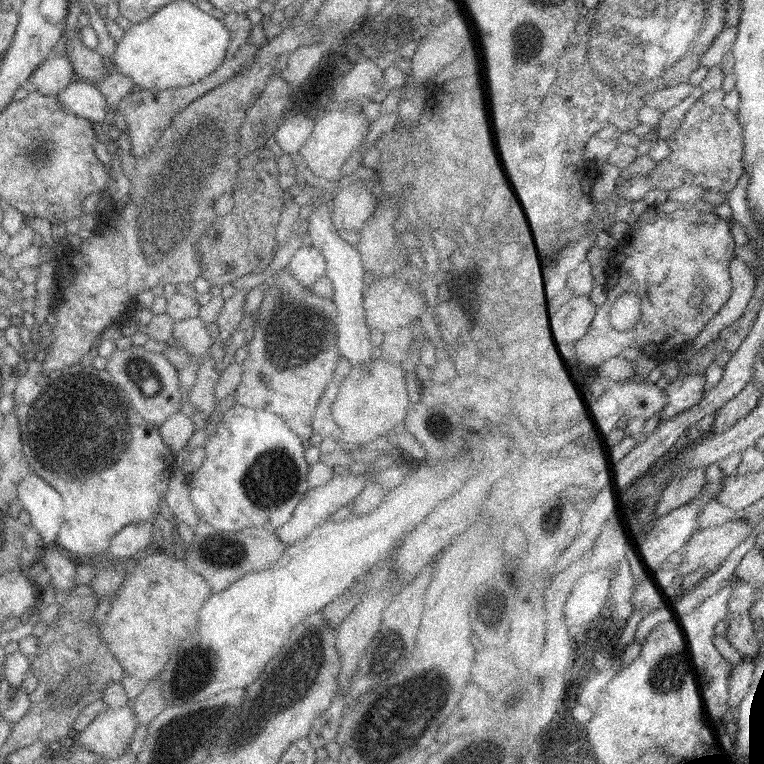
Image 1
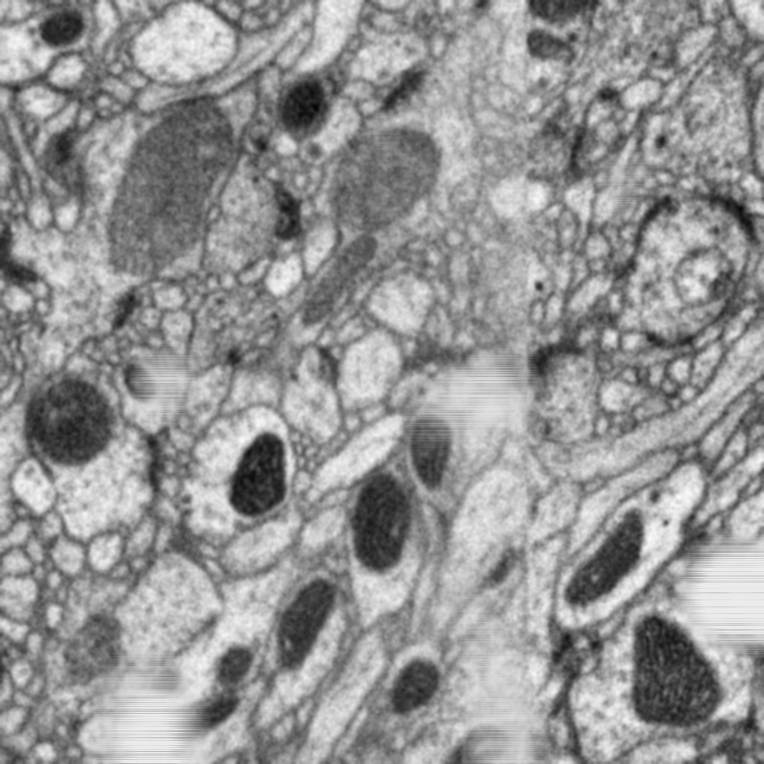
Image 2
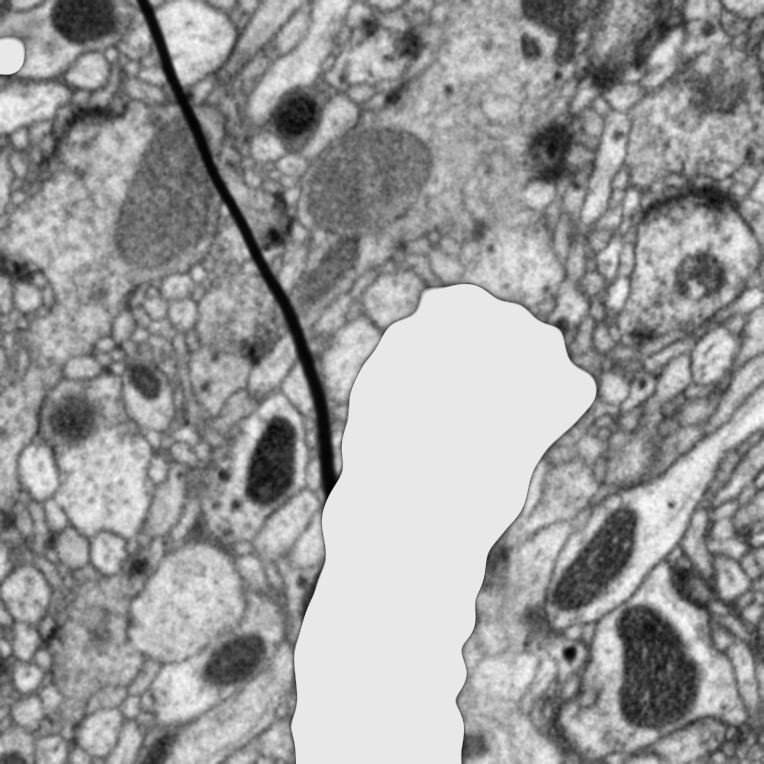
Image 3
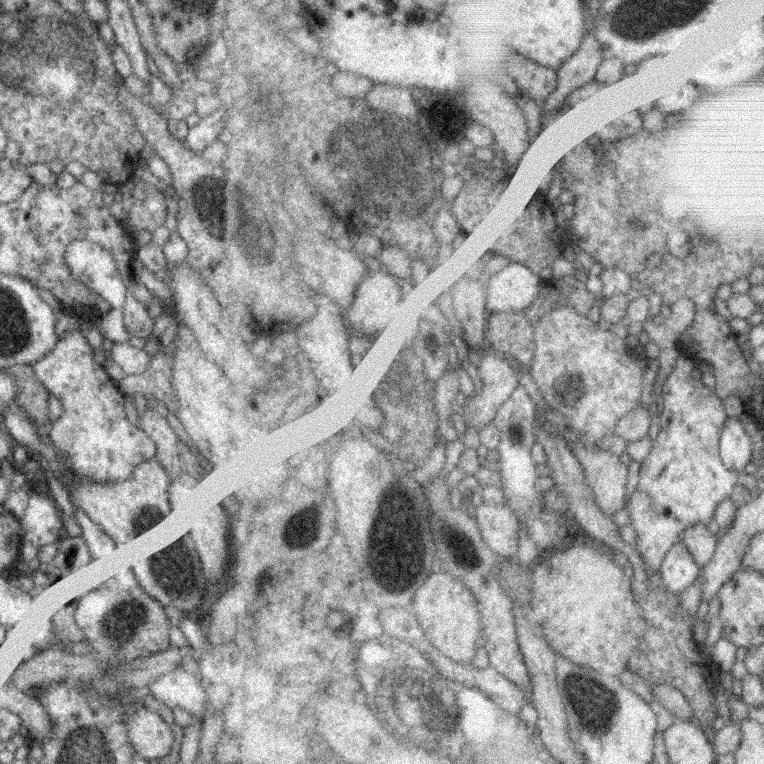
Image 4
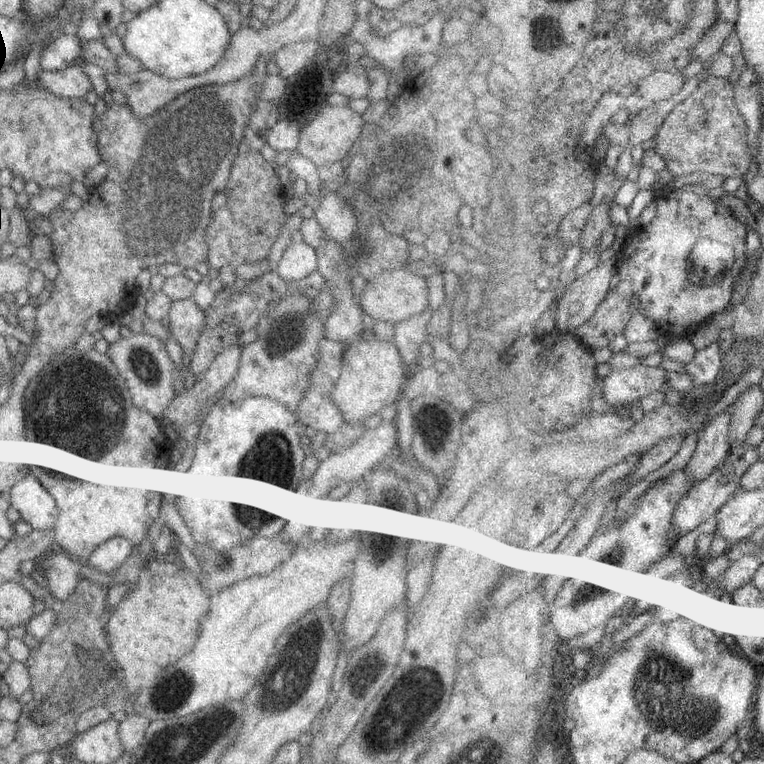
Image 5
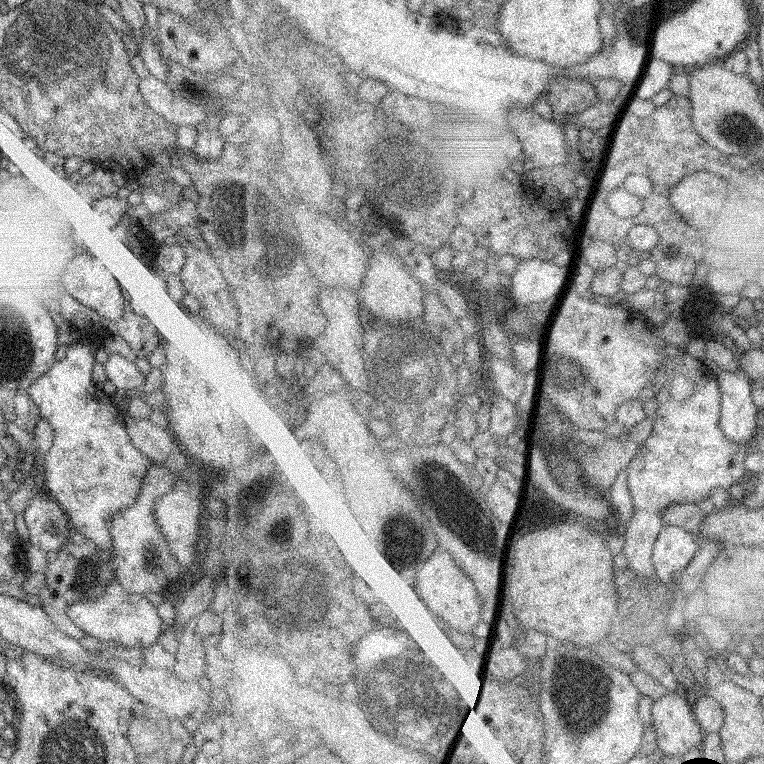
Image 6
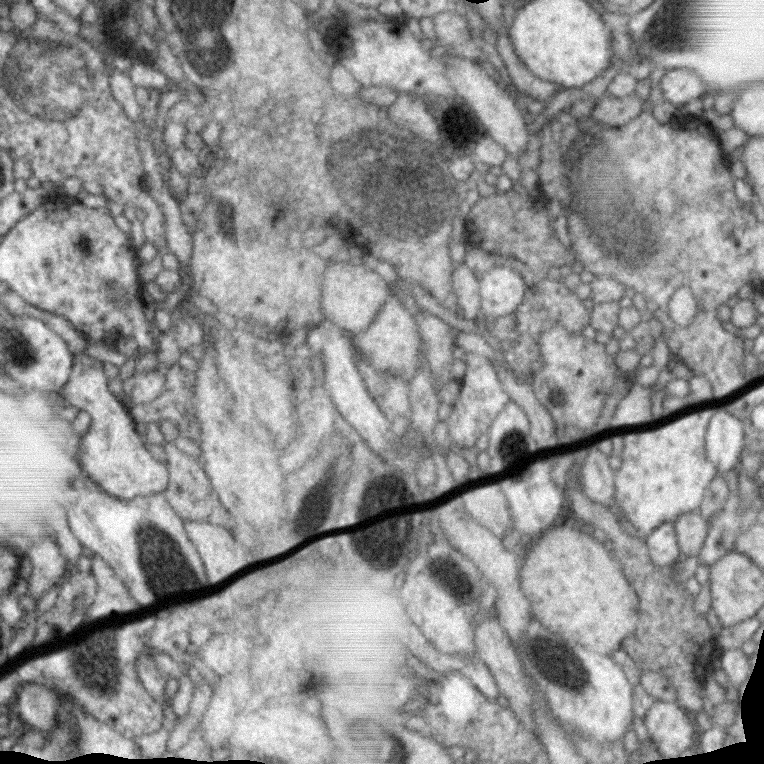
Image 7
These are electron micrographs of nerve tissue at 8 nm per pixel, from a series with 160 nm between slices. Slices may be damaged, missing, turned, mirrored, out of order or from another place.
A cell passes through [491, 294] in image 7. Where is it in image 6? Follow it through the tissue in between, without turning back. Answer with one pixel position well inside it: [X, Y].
[537, 280]

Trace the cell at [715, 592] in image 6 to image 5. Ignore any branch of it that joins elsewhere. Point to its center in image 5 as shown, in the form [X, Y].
[10, 606]

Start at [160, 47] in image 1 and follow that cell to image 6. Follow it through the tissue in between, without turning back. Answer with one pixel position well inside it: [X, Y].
[555, 22]

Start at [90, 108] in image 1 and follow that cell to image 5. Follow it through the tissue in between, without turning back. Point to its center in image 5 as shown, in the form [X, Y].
[72, 81]

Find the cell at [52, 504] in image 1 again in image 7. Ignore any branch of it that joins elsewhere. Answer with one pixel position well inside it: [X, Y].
[725, 437]

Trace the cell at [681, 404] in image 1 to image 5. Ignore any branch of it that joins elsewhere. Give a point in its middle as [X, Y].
[707, 368]

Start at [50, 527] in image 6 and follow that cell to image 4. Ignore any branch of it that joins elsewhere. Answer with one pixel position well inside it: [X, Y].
[39, 525]

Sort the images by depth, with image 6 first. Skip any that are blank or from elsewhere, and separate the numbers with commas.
6, 4, 7, 3, 2, 5, 1

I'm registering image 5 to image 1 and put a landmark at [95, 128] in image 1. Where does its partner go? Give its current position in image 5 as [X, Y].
[95, 110]

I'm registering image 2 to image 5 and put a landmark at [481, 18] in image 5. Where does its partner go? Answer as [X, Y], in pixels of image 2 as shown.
[479, 27]

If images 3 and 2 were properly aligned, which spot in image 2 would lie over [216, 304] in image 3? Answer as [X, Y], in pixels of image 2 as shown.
[203, 308]

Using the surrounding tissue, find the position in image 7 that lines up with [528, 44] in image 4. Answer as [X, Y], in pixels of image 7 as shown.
[540, 60]

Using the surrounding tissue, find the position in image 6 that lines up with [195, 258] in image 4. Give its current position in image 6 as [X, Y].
[217, 263]

